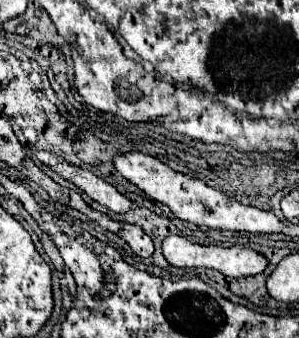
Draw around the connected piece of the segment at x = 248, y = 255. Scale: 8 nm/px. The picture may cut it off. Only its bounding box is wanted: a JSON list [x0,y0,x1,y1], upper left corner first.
[162,236,268,278]

